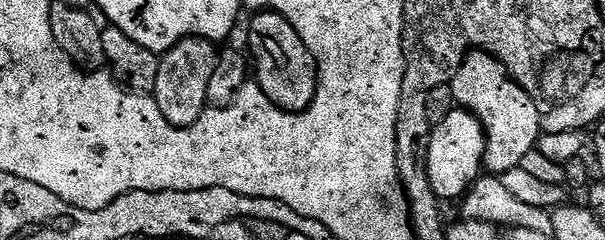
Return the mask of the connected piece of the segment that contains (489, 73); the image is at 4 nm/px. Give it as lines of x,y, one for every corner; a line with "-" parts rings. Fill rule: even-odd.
480,50
470,51
448,86
454,105
471,113
485,131
484,171
500,174
520,168
523,158
538,147
537,139
543,136
539,110
535,110
527,90
513,80
494,56

